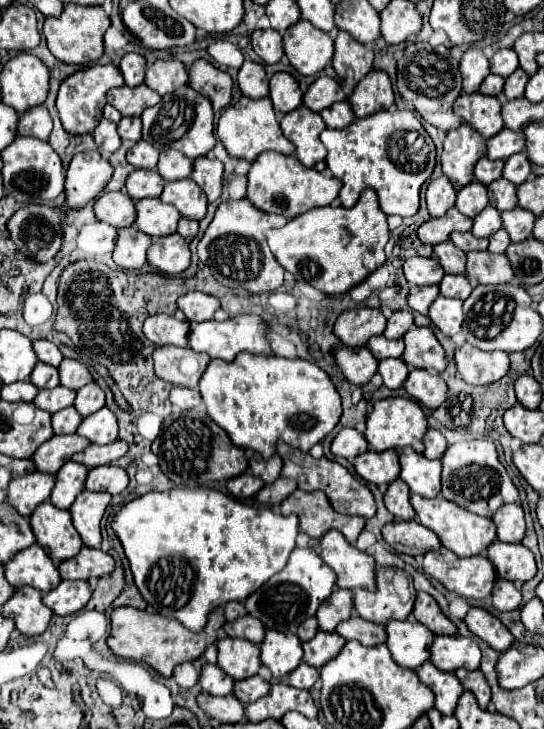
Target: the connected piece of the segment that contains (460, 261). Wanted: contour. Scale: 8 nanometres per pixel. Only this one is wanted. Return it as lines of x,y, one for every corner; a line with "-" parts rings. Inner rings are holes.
450,240
436,244
434,254
448,274
466,274
466,262
464,262
466,254
460,248
456,248

